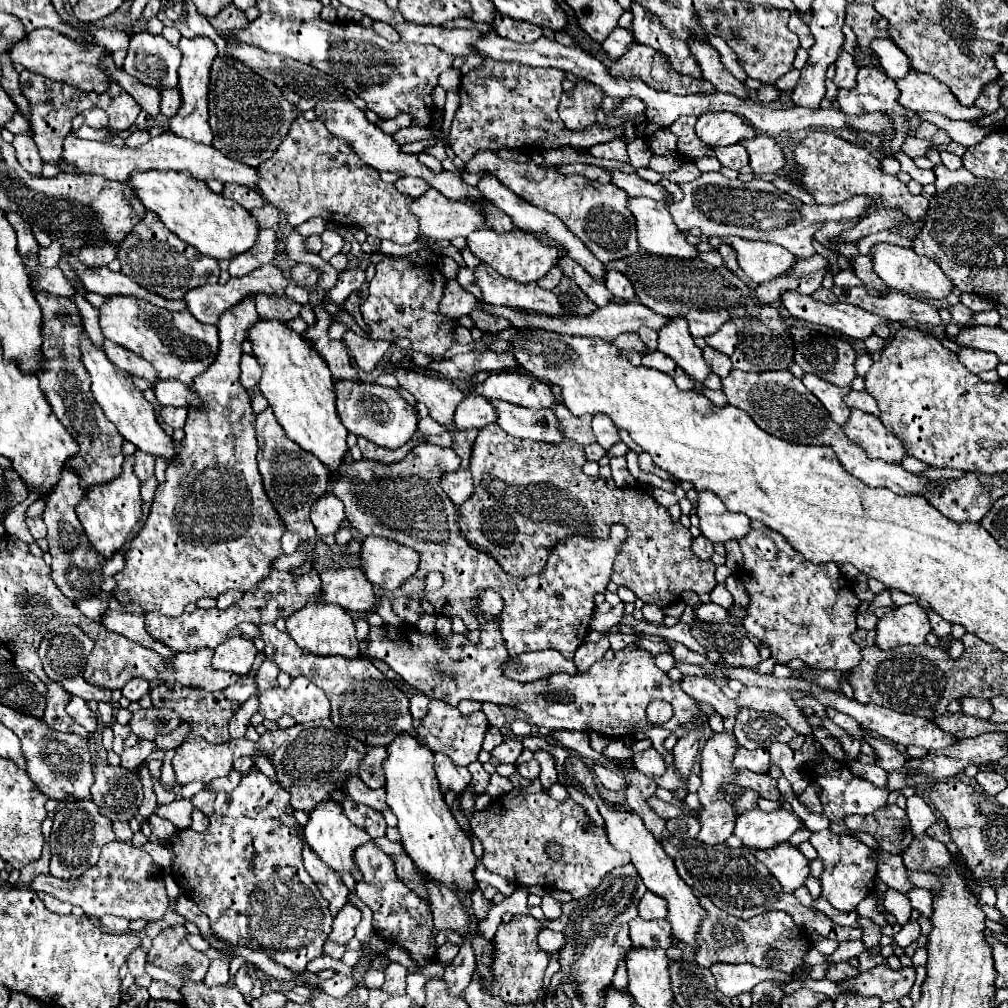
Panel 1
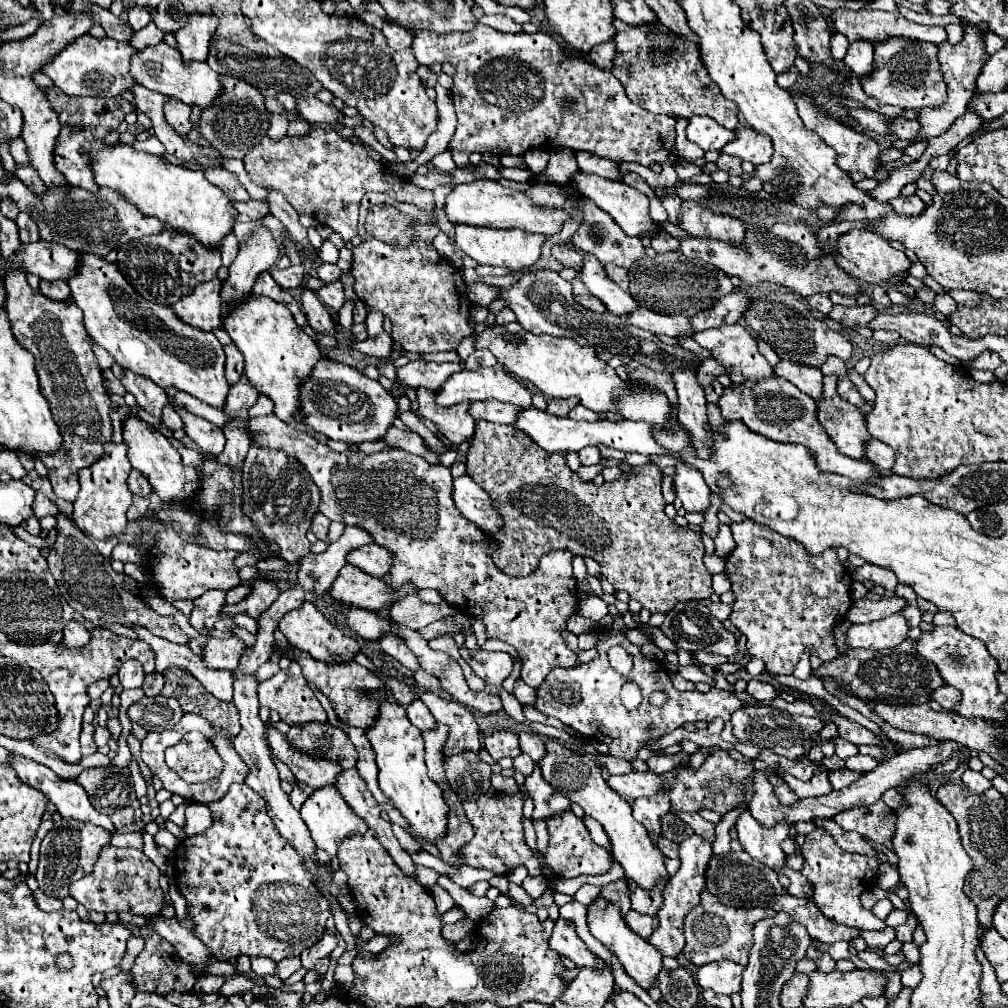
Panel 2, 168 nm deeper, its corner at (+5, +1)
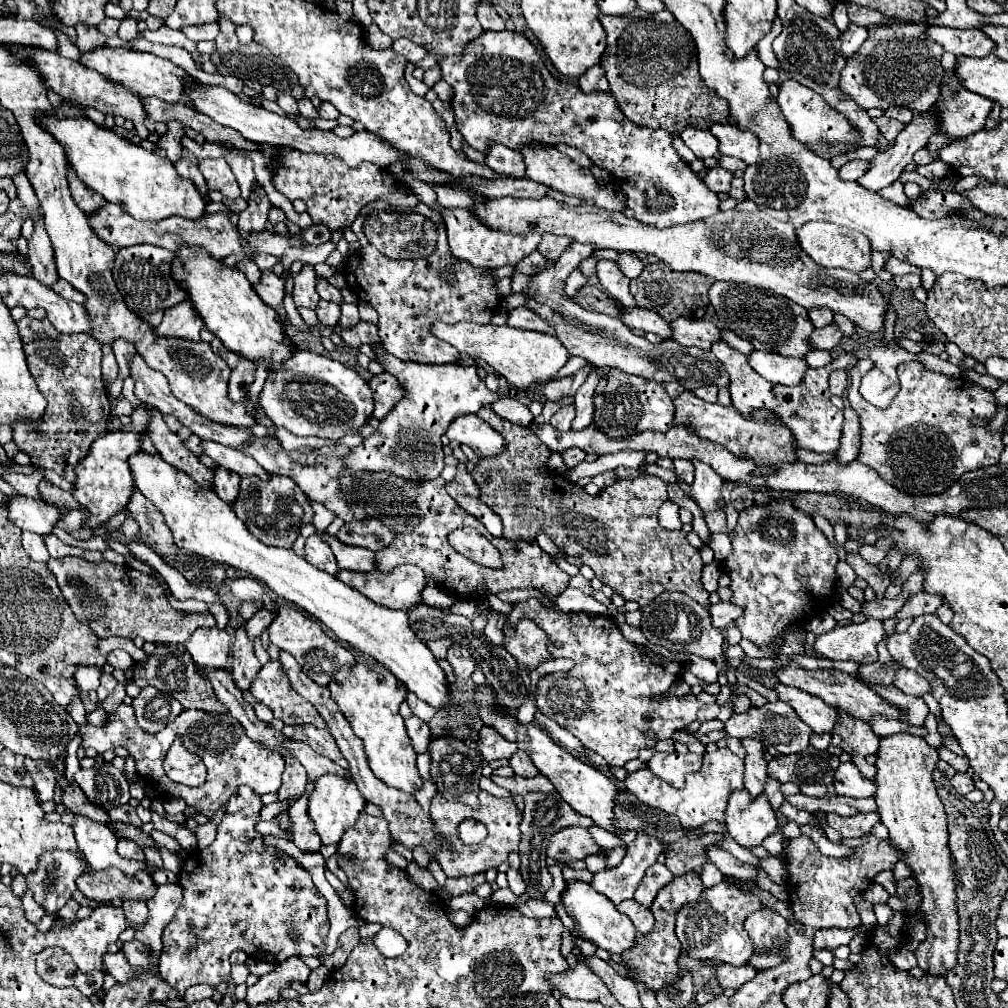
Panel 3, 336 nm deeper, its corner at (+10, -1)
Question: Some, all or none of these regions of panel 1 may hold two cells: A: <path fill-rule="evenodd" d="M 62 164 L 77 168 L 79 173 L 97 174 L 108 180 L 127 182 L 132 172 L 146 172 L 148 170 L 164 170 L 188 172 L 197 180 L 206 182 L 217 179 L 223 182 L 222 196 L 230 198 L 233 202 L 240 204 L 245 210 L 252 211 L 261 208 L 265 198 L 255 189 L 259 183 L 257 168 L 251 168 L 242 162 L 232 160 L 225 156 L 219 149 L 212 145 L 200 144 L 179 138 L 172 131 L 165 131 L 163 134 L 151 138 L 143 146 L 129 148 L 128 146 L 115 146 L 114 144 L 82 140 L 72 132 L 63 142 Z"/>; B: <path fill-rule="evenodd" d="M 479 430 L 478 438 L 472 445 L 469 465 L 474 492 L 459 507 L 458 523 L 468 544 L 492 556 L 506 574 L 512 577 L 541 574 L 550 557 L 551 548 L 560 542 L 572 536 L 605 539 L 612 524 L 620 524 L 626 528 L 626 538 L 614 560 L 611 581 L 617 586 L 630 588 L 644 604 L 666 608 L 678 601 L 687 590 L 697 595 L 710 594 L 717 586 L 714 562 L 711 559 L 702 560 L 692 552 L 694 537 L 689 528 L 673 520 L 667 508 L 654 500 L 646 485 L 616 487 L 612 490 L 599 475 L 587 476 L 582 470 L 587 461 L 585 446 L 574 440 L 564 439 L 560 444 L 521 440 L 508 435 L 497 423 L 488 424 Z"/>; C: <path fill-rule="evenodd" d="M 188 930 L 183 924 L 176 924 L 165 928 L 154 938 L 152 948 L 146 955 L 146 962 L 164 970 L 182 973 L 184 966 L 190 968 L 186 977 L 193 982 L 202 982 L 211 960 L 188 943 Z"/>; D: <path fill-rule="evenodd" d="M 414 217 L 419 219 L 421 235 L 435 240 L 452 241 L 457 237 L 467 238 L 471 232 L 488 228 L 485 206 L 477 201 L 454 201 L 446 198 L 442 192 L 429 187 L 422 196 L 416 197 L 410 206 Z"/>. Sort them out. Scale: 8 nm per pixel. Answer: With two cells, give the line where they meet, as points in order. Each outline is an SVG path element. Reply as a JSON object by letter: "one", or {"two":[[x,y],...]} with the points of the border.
{"A":{"two":[[224,183],[242,183],[245,186],[254,188]]},"B":"one","C":"one","D":"one"}

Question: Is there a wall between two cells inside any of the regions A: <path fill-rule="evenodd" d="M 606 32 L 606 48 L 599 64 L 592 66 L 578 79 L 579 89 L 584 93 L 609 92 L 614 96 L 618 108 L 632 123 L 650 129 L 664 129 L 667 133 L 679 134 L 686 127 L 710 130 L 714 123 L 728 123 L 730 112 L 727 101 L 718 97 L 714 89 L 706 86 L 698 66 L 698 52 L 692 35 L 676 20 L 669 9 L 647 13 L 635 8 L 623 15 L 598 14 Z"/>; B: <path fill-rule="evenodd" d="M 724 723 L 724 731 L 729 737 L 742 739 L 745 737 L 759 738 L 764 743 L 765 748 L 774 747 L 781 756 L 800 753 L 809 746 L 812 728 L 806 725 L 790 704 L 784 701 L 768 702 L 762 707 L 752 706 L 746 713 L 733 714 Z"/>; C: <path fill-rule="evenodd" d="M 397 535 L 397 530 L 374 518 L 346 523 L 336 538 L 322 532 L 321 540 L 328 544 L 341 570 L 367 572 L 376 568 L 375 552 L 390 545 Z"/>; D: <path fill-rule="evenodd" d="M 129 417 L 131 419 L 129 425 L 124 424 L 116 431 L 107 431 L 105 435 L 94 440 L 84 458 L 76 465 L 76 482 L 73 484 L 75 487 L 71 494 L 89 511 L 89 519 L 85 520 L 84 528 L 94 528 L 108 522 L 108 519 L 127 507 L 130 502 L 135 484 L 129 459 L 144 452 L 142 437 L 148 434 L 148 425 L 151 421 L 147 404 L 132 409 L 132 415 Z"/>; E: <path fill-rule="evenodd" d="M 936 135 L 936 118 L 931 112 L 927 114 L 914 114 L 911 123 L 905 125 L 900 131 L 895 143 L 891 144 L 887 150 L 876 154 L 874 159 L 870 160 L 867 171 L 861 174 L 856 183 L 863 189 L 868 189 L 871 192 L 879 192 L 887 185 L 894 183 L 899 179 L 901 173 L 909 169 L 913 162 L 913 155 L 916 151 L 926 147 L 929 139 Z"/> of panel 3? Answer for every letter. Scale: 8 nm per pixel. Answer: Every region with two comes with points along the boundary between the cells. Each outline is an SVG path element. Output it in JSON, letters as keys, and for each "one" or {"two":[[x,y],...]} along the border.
{"A":{"two":[[599,63],[607,81],[609,92]]},"B":"one","C":{"two":[[336,538],[355,545],[374,552]]},"D":"one","E":"one"}

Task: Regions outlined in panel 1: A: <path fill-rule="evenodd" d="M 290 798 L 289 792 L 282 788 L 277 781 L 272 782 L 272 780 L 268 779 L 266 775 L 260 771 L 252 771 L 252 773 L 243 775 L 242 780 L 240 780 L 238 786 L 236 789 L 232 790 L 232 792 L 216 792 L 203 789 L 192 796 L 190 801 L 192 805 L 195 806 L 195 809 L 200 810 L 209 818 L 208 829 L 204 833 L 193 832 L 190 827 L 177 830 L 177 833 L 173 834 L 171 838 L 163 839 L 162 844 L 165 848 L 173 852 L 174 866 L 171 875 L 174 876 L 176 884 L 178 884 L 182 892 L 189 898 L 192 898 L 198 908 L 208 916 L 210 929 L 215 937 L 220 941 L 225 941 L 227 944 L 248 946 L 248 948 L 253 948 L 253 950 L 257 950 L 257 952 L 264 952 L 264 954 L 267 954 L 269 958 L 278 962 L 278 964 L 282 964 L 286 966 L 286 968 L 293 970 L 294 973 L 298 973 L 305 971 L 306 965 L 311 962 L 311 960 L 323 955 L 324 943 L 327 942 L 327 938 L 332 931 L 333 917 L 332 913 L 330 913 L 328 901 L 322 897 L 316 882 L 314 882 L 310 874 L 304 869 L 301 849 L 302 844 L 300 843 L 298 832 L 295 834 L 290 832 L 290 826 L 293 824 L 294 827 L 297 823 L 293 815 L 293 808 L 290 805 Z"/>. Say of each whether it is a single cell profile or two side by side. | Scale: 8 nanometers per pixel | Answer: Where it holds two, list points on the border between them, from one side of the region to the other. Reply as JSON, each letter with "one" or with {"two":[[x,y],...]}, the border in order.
{"A":"one"}

